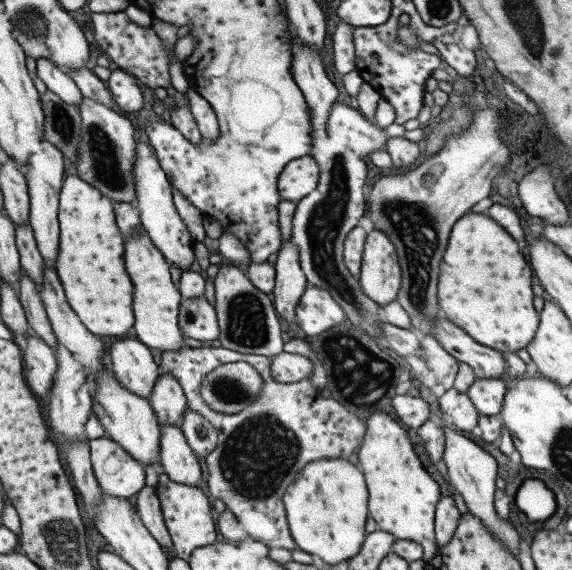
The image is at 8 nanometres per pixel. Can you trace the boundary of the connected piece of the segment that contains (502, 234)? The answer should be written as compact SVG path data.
M470 212L454 223L448 250L440 262L437 301L442 315L456 326L464 328L464 332L468 332L477 343L502 353L525 349L539 325L539 314L532 306L532 270L524 258L527 254L522 254L518 244L493 218Z

